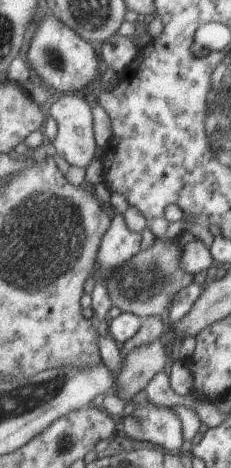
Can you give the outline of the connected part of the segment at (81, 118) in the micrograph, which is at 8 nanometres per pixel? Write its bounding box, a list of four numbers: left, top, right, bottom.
[46,93,96,167]

